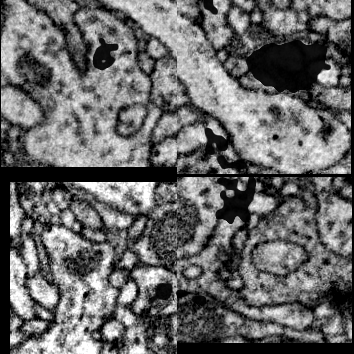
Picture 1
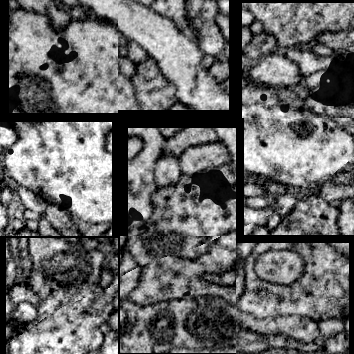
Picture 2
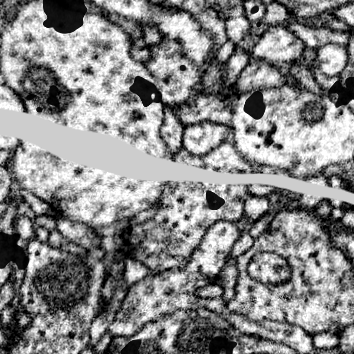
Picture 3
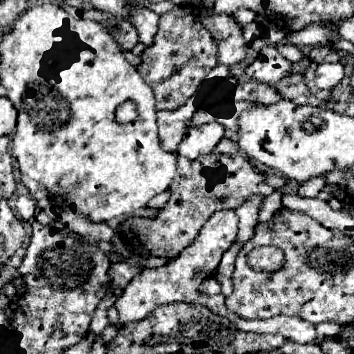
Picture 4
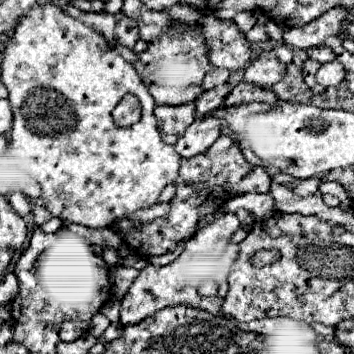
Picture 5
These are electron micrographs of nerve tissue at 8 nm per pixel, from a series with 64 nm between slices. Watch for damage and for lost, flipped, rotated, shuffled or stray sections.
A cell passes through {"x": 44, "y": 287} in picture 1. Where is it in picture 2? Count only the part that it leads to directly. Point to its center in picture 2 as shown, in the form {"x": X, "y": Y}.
{"x": 17, "y": 295}

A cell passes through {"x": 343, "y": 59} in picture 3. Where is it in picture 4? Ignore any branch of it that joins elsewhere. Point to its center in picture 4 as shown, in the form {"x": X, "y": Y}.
{"x": 329, "y": 75}

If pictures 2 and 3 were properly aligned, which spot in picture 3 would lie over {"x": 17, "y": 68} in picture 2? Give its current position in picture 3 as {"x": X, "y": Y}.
{"x": 21, "y": 57}

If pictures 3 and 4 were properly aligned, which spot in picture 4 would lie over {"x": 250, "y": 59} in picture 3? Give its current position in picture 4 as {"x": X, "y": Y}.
{"x": 245, "y": 76}

